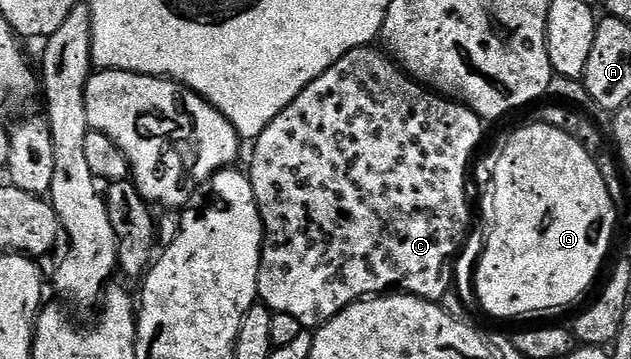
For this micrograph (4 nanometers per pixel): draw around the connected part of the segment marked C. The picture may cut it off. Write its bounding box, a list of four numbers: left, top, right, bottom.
[247,46,483,330]

